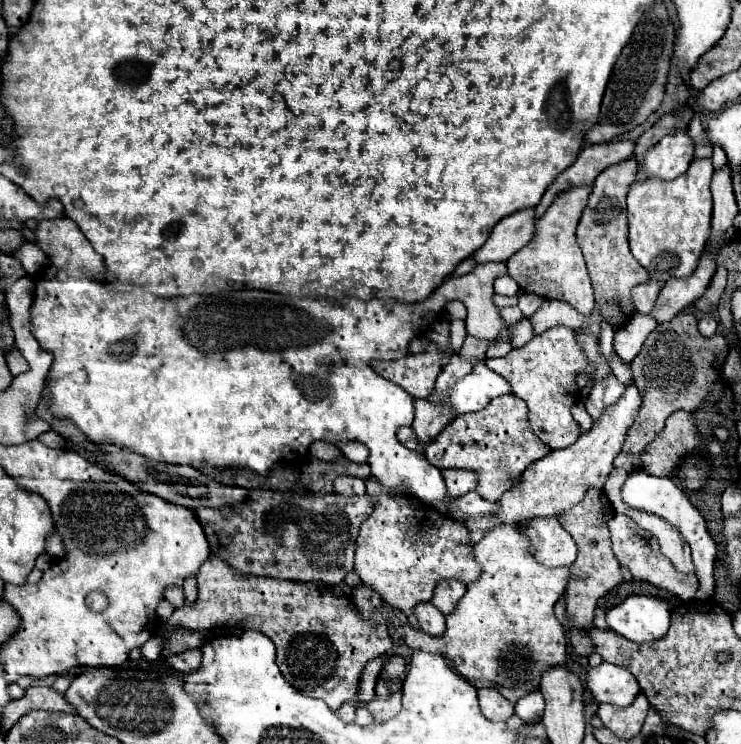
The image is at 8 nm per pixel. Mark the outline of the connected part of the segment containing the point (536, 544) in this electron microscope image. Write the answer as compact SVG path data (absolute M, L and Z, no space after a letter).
M537 517L519 525L519 529L531 539L537 561L547 567L571 565L577 557L573 537L553 517Z

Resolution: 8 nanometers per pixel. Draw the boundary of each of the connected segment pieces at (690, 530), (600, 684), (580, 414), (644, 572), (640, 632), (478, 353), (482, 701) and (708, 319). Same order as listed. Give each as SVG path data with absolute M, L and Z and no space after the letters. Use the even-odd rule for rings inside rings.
M634 471L625 481L621 495L629 507L643 509L643 511L649 511L649 513L655 513L655 515L667 519L673 527L677 527L683 533L687 543L691 543L691 545L701 543L701 513L691 505L687 495L671 479L653 477L653 475L647 475L645 471Z
M609 663L589 669L587 687L599 703L611 703L619 707L625 707L629 699L635 699L635 695L641 691L637 679L629 675L629 671Z
M583 403L573 405L571 413L573 413L573 419L579 423L581 431L589 431L589 427L593 425L593 419L591 419L591 415L585 411L585 405L583 405Z
M615 515L609 521L609 531L611 531L611 541L613 541L613 553L619 561L619 565L629 569L629 573L635 581L651 583L659 589L665 589L665 591L677 595L683 601L691 601L695 597L695 591L699 587L697 577L681 575L681 571L673 569L673 563L669 563L669 559L665 559L665 555L661 555L661 547L657 543L657 539L653 539L653 535L649 535L649 531L641 529L631 517Z
M631 595L607 613L607 625L633 643L661 639L669 629L669 605L649 595Z
M467 335L465 343L461 347L461 357L469 359L471 363L479 363L479 361L485 359L485 353L487 353L487 349L489 349L491 343L493 341L483 341L483 339L477 339L477 337Z
M493 687L477 689L481 713L491 721L507 721L513 715L513 703L509 703L499 691L493 691Z
M705 315L703 319L699 319L699 331L705 337L713 337L717 333L717 321L715 321L715 317Z

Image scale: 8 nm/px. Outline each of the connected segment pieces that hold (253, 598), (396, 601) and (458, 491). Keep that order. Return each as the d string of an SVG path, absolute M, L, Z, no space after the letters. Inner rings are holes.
M211 555L197 573L199 581L199 597L191 607L175 609L173 615L165 621L169 627L187 627L193 631L209 631L215 627L245 627L265 633L277 647L277 665L283 677L293 683L295 689L309 697L323 699L331 709L339 709L345 701L355 701L359 691L361 669L367 661L385 655L391 651L391 637L387 633L385 617L379 609L373 609L369 617L365 617L351 597L337 597L333 587L307 587L301 581L281 581L271 577L249 577L239 575L229 563Z
M375 477L365 479L365 485L367 485L367 493L377 497L377 503L375 503L375 511L369 515L369 519L363 521L359 537L357 537L355 571L359 573L363 585L377 591L385 603L403 611L407 615L407 619L411 619L411 617L415 617L413 615L415 605L431 601L433 589L441 579L455 577L465 583L471 583L473 579L479 577L481 567L475 563L473 547L467 545L465 525L453 521L449 515L441 515L437 511L427 511L433 507L429 507L425 503L415 505L417 499L413 499L413 497L409 497L409 499L389 497L389 491L385 487L381 487L381 483L377 483Z
M443 471L449 499L457 499L475 489L477 477L471 471Z

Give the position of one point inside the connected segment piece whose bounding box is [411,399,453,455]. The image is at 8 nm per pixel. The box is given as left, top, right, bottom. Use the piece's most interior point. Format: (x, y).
(429, 420)

